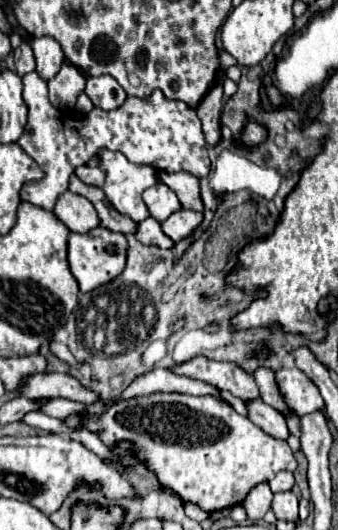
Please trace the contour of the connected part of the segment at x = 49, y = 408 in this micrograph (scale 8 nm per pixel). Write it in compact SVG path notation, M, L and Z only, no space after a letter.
M49 398L49 400L41 402L41 412L47 414L47 416L53 416L53 418L59 418L59 420L73 416L79 410L83 410L83 404L71 402L71 400L65 400L65 398Z

